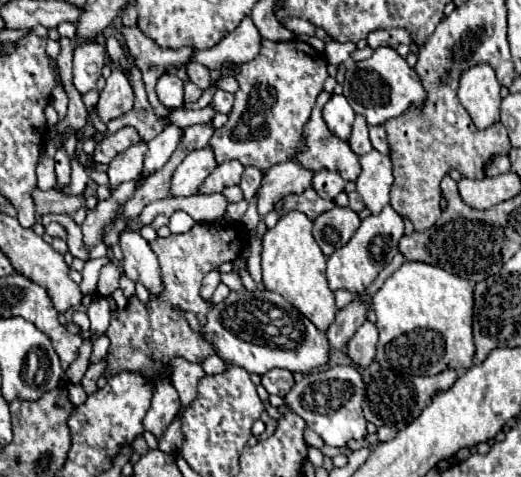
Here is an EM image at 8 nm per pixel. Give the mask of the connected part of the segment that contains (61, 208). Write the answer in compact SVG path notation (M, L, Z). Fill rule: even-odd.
M35 187L35 209L39 215L47 215L47 213L73 215L77 209L85 205L87 205L85 195L71 195L63 189L41 191L39 187Z

